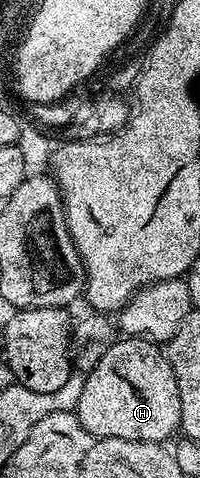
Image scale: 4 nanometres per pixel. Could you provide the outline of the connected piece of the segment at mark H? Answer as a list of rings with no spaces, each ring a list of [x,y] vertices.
[[[142,337],[116,340],[110,351],[102,355],[102,363],[87,370],[82,399],[78,399],[74,412],[90,435],[167,442],[167,437],[180,429],[178,383],[167,352]]]

